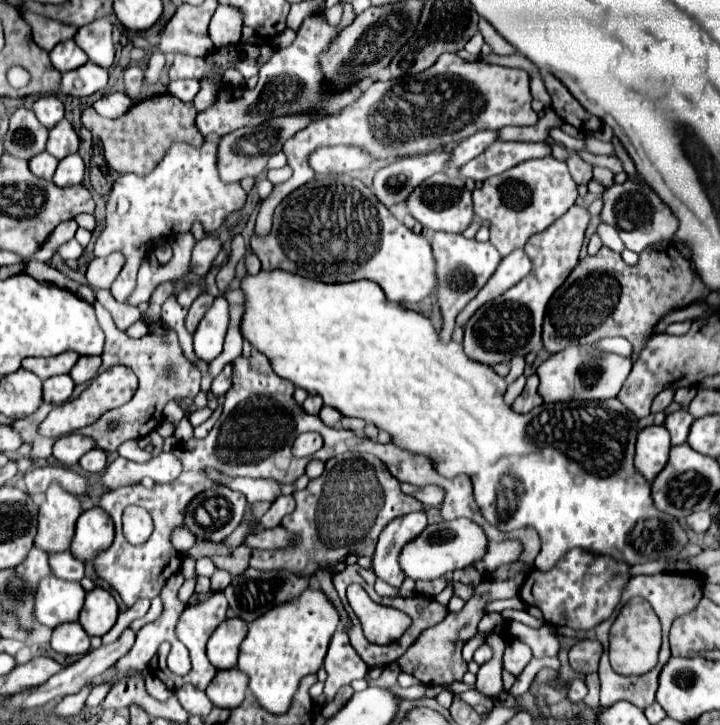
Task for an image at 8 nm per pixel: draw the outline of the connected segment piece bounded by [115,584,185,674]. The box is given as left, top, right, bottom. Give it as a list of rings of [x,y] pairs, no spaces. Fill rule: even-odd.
[[[165,584],[163,592],[163,614],[161,618],[157,618],[151,624],[145,624],[139,632],[137,632],[137,640],[131,648],[129,654],[125,654],[121,660],[117,660],[115,668],[121,674],[131,674],[131,672],[141,672],[147,668],[147,664],[151,662],[151,658],[155,656],[157,648],[161,642],[173,642],[175,640],[175,624],[179,618],[179,612],[183,612],[185,604],[181,604],[177,600],[177,594],[171,592],[169,584]]]

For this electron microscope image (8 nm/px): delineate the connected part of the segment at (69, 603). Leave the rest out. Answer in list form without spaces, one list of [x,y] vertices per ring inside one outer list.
[[[45,576],[35,592],[33,618],[49,628],[57,624],[75,622],[85,600],[85,590],[79,582],[59,580],[57,576]]]

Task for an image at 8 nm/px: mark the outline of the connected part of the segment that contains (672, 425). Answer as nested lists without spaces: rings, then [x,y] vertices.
[[[679,410],[679,412],[673,412],[673,414],[667,416],[665,428],[671,434],[671,444],[683,444],[683,442],[687,442],[689,428],[691,428],[693,420],[695,418],[687,410]]]

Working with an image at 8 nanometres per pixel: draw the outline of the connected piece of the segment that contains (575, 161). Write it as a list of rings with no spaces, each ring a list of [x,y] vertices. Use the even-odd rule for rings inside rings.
[[[570,152],[568,168],[572,178],[575,178],[577,184],[587,184],[591,180],[591,164],[587,164],[587,162],[583,164],[583,160],[575,152]]]

